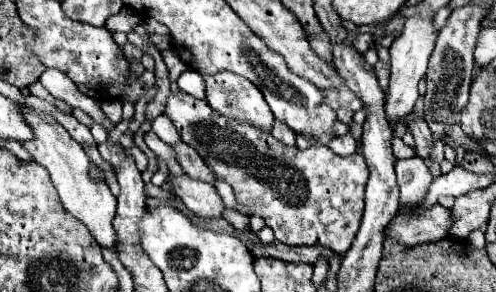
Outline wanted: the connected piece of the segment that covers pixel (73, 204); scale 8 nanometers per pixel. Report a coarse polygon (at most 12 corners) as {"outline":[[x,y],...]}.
{"outline":[[26,114],[24,142],[62,206],[118,252],[116,198],[84,148],[52,116]]}

